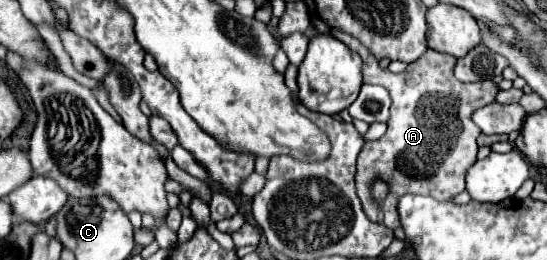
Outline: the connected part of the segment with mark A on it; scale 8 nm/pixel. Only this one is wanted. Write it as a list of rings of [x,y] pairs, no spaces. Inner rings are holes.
[[[331,29],[331,35],[357,51],[363,59],[363,83],[383,85],[391,93],[391,117],[387,121],[387,133],[377,141],[367,141],[357,159],[357,195],[363,203],[363,211],[375,223],[383,223],[389,229],[397,229],[399,213],[397,201],[401,195],[419,193],[431,195],[439,201],[453,199],[465,189],[465,171],[477,161],[477,137],[479,127],[471,121],[471,113],[479,107],[493,103],[497,85],[489,79],[475,83],[461,83],[453,77],[455,57],[427,49],[417,61],[409,63],[405,73],[391,73],[383,69],[375,55],[365,51],[365,45],[345,35],[345,31]],[[373,181],[385,181],[389,185],[387,197],[377,203],[373,199]]]

